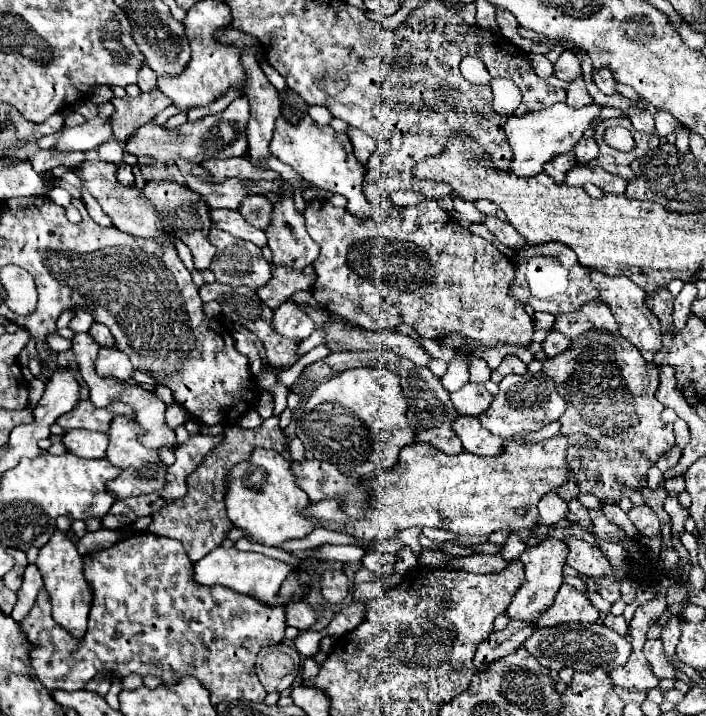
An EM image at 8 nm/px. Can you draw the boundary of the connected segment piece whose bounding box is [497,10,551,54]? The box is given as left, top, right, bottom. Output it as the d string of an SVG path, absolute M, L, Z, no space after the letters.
M497 10L497 22L499 22L499 28L501 28L501 34L511 42L515 44L517 48L521 48L523 52L537 52L537 54L545 54L549 48L551 48L551 42L545 42L545 44L533 44L531 40L525 40L517 34L517 20L511 12L507 10Z

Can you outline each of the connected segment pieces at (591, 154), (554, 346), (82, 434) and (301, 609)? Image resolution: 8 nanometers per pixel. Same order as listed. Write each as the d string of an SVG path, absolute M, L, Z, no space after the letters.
M581 138L581 140L577 142L577 148L573 148L573 154L577 156L577 160L579 160L581 164L585 164L585 162L589 162L591 158L597 158L599 146L597 146L597 142L595 142L593 138Z
M551 332L547 336L547 340L543 342L543 352L547 354L547 358L553 358L553 356L565 352L569 346L571 346L571 340L567 336L563 336L559 332Z
M71 430L65 434L63 444L67 446L67 452L79 458L105 458L107 434L89 430Z
M295 602L285 606L287 626L295 626L297 630L307 630L315 622L315 610L307 602Z

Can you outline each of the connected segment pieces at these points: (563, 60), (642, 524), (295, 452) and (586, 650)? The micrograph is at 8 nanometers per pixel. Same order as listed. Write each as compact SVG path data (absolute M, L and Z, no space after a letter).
M563 50L563 54L553 64L553 70L555 70L555 76L565 82L571 82L577 76L581 76L581 64L571 50Z
M633 506L627 512L629 520L635 524L635 528L639 530L641 536L649 536L655 538L659 534L659 518L655 516L655 512L649 506Z
M291 436L291 440L289 440L289 452L291 452L291 458L293 460L305 460L303 458L303 454L305 454L305 448L303 448L303 444L301 444L301 440L297 438L297 436Z
M567 622L551 628L535 628L533 634L523 642L523 648L531 656L535 656L545 668L555 672L559 672L565 666L579 672L591 672L593 668L611 672L617 666L623 666L631 654L631 644L623 636L597 622Z

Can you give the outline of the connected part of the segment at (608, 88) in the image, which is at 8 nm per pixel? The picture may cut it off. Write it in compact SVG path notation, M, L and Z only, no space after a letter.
M605 68L605 70L594 70L593 79L597 88L603 92L603 94L613 94L615 92L615 80L611 76L611 72Z

